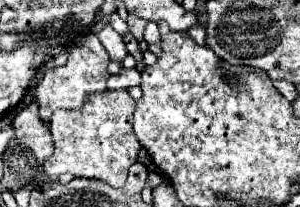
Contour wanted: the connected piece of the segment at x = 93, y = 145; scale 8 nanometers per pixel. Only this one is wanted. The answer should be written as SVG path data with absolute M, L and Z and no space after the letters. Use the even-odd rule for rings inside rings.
M104 90L86 94L80 110L56 110L56 150L44 160L44 174L56 178L70 172L78 178L96 178L114 188L124 186L128 168L136 162L140 142L132 128L134 100L128 90Z

